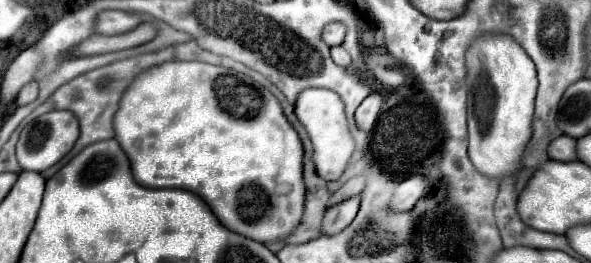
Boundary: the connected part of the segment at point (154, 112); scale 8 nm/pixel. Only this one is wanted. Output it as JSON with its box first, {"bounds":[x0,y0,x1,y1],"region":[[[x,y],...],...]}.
{"bounds":[113,62,305,246],"region":[[[165,62],[161,66],[153,66],[145,72],[141,72],[133,80],[133,84],[125,90],[125,94],[119,102],[119,110],[115,114],[115,120],[113,120],[113,128],[115,128],[115,140],[121,144],[121,148],[125,148],[125,154],[131,160],[133,176],[141,186],[147,186],[147,188],[183,188],[183,190],[197,194],[199,198],[203,198],[209,204],[209,208],[219,218],[219,222],[225,228],[229,228],[231,232],[237,232],[241,236],[249,236],[249,240],[255,240],[255,242],[261,242],[267,246],[271,242],[285,240],[301,224],[301,218],[305,212],[303,144],[301,144],[295,128],[287,122],[279,100],[265,86],[259,86],[259,82],[255,82],[255,80],[251,80],[251,84],[243,82],[233,74],[233,70],[223,68],[223,66],[205,64],[205,62]]]}

